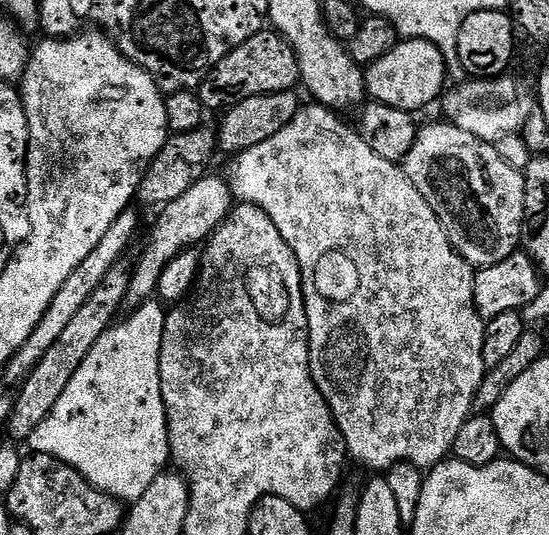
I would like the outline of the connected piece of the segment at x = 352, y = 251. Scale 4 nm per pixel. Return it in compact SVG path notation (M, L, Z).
M319 103L305 104L298 115L278 135L266 139L266 143L258 143L258 147L250 147L250 151L239 154L236 161L236 178L230 184L235 196L241 202L258 205L266 210L274 227L286 239L286 243L294 251L296 261L300 264L300 276L304 278L304 310L308 316L308 361L312 367L312 378L322 391L332 417L344 437L347 452L354 458L369 465L372 471L387 471L399 463L411 463L421 471L431 470L451 454L454 439L458 439L458 431L462 431L462 423L473 416L472 404L476 398L478 387L482 383L486 366L482 347L484 346L485 322L475 305L472 304L473 266L469 265L448 241L442 223L430 211L430 203L418 195L418 187L410 183L403 168L395 161L382 159L382 155L374 155L374 151L365 143L355 128L343 125L333 110L325 109Z

